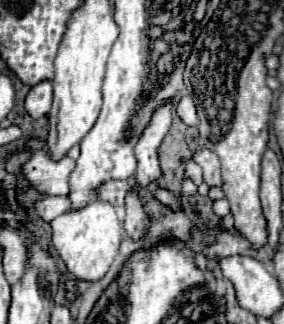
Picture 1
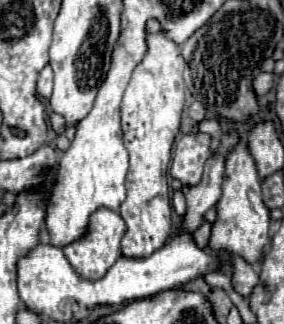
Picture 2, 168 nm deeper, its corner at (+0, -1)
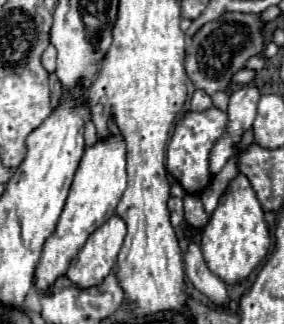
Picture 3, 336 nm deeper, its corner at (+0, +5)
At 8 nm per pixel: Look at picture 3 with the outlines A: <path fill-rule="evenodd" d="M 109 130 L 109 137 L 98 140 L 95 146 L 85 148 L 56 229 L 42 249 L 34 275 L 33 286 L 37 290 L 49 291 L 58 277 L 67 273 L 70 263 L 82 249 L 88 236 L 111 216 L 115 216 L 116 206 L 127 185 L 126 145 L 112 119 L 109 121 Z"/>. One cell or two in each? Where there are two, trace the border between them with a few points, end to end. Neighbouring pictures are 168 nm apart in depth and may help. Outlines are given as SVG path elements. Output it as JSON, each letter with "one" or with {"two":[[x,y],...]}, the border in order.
{"A":"one"}

